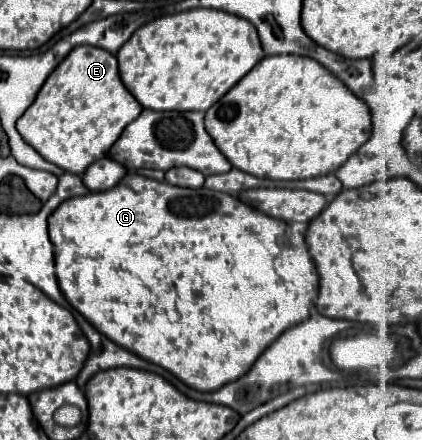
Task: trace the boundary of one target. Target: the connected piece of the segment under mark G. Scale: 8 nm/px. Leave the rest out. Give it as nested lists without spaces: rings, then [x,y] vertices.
[[[127,173],[121,179],[119,187],[99,193],[87,193],[83,197],[73,197],[61,203],[49,217],[49,237],[55,255],[55,277],[61,287],[61,293],[71,303],[71,307],[77,309],[103,335],[107,335],[107,339],[113,339],[113,343],[117,343],[119,347],[135,351],[135,355],[141,355],[141,359],[167,369],[187,387],[197,391],[217,391],[225,383],[231,383],[241,375],[245,375],[249,367],[255,363],[255,359],[283,331],[287,331],[289,327],[301,323],[305,317],[311,315],[313,299],[317,295],[317,271],[311,261],[305,237],[299,231],[291,229],[285,221],[271,219],[269,215],[251,209],[237,197],[231,197],[221,191],[211,191],[205,187],[201,189],[175,187],[169,183],[147,179],[137,173]]]

